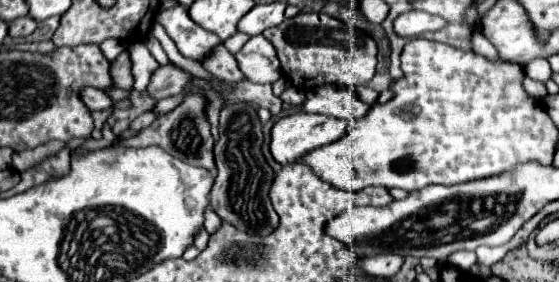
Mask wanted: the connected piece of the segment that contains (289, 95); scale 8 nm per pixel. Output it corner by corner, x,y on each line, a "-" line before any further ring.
288,86
288,88
280,94
280,100
286,102
286,104
294,104
294,106
298,106
298,104
304,102
304,92
298,90
298,88
294,88
294,86

